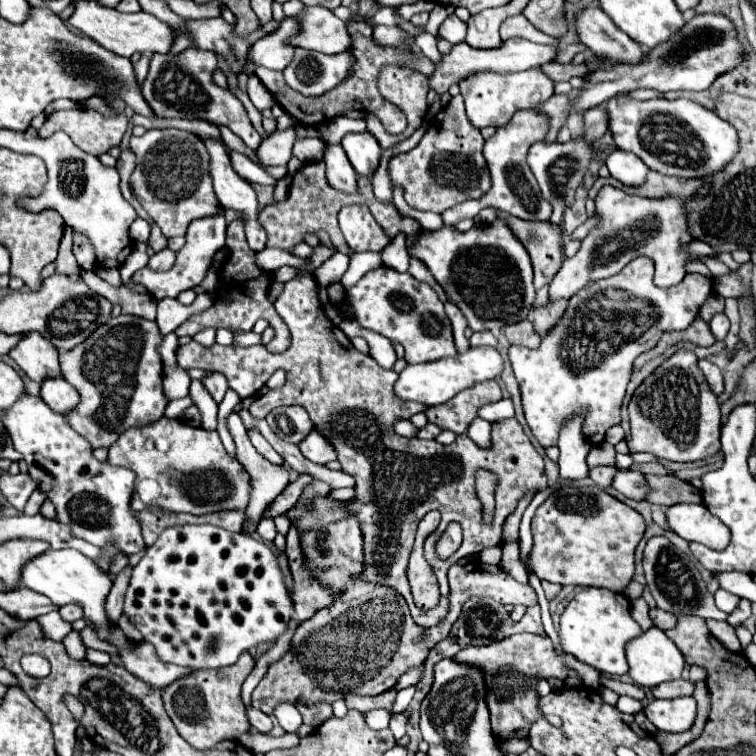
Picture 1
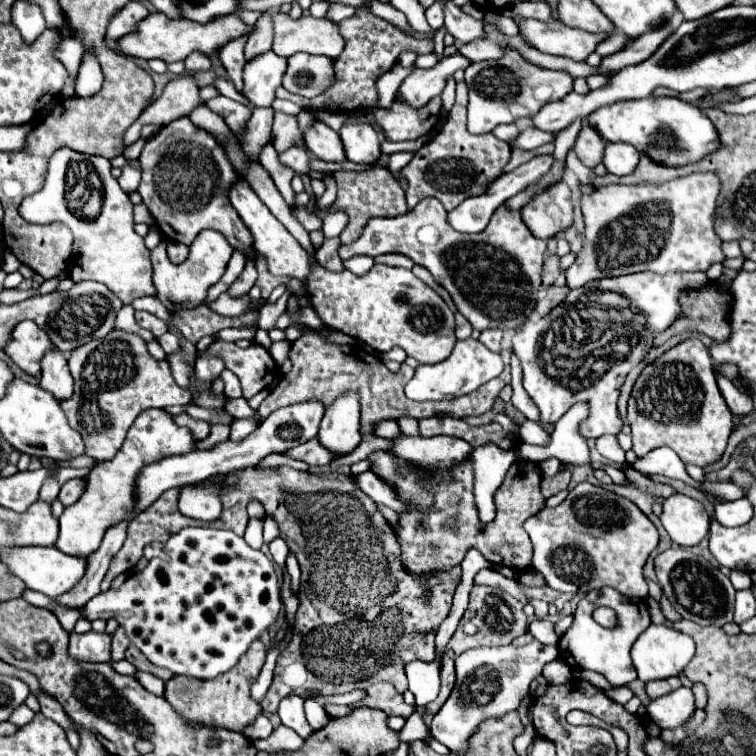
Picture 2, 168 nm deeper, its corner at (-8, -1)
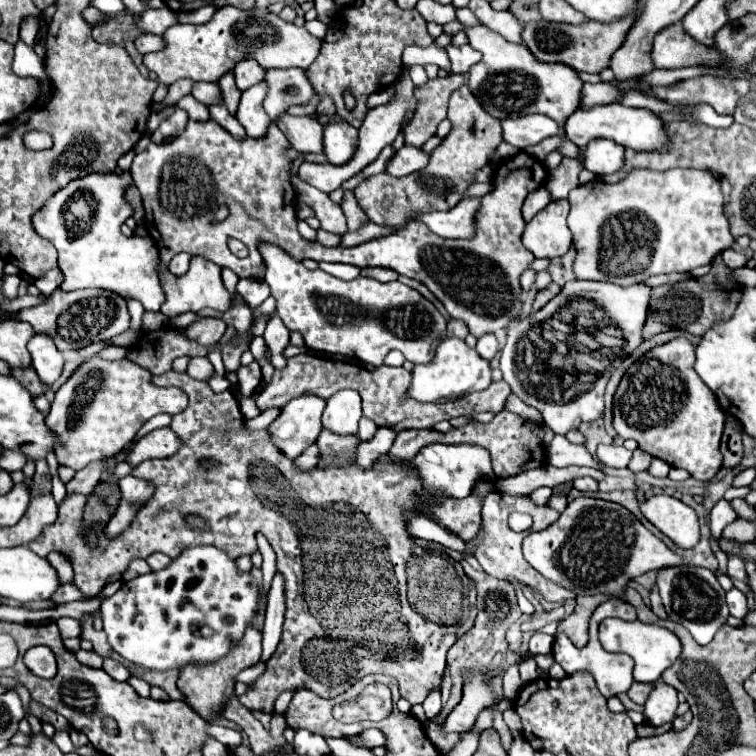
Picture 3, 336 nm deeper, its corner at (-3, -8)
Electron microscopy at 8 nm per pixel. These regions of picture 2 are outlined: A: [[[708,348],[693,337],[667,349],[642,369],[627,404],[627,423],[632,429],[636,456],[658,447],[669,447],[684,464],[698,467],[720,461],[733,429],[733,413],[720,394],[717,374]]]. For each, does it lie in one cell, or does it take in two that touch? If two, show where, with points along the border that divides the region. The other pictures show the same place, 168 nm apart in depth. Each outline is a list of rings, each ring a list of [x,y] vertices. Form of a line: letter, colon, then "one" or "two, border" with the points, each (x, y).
A: one

